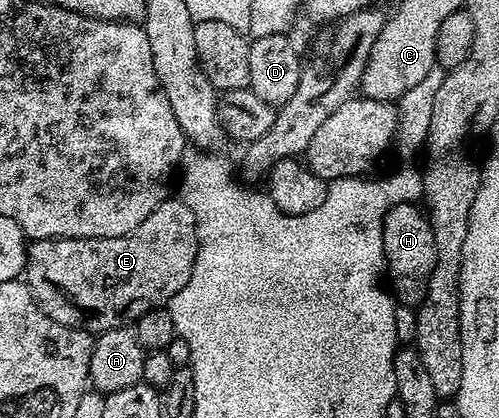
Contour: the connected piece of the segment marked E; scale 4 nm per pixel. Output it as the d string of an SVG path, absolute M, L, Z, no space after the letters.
M167 199L128 235L119 237L53 237L34 241L26 251L24 280L38 306L56 323L87 331L121 329L149 309L163 308L186 288L200 248L198 224L180 199Z

